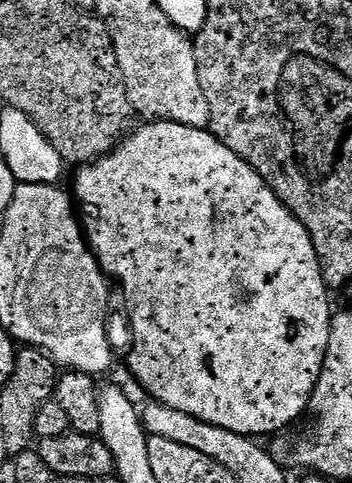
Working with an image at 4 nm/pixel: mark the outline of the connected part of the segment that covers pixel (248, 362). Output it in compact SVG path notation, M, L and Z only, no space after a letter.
M151 120L136 129L123 136L111 153L105 153L97 161L81 166L75 172L78 174L74 177L74 189L72 188L72 197L90 250L96 255L107 278L113 279L116 285L118 280L118 285L126 296L130 325L138 340L130 349L130 373L154 396L151 398L157 404L184 411L184 415L192 415L204 423L224 427L224 431L236 431L255 439L281 434L289 430L286 428L301 413L305 414L309 410L310 396L314 394L320 371L324 367L324 355L328 351L332 293L320 271L316 247L312 247L312 239L300 219L288 211L288 207L270 190L265 179L243 157L236 155L236 151L220 143L220 139L216 139L209 128L197 129L171 121Z

